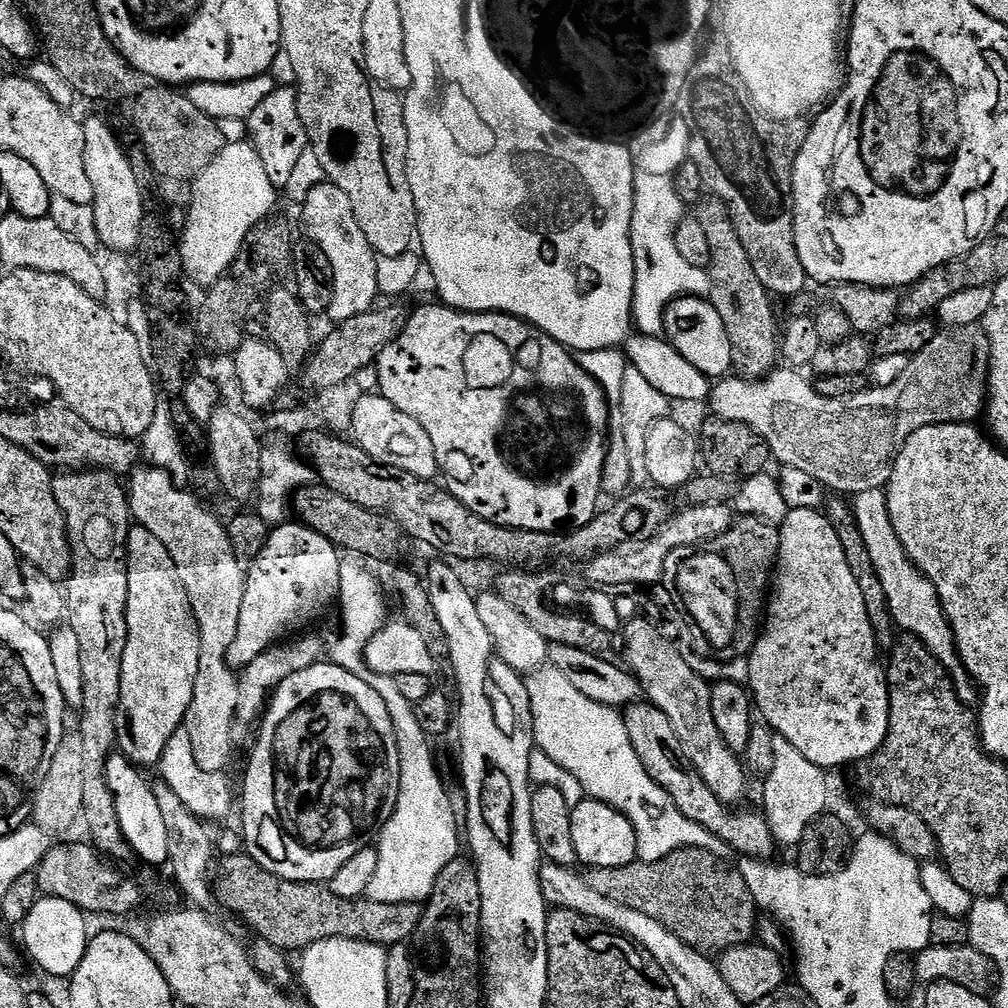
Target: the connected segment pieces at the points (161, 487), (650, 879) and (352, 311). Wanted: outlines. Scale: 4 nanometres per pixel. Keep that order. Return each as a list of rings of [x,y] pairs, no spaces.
[[[140,466],[131,473],[130,479],[132,481],[127,481],[126,491],[131,519],[139,527],[150,530],[150,534],[170,550],[170,558],[174,558],[178,578],[182,578],[186,586],[200,631],[198,678],[194,682],[194,698],[184,715],[182,727],[186,734],[190,734],[196,761],[209,771],[223,771],[233,747],[230,740],[232,718],[240,708],[236,685],[238,676],[228,666],[228,651],[230,642],[234,642],[234,634],[238,634],[246,568],[238,562],[222,520],[220,524],[219,518],[198,497],[188,493],[191,491],[173,484],[170,474],[161,468]]]
[[[679,848],[658,862],[646,862],[637,858],[633,864],[626,866],[592,868],[587,873],[587,878],[590,886],[598,890],[598,894],[606,894],[606,898],[614,902],[642,910],[642,914],[650,914],[650,918],[658,918],[658,922],[682,938],[682,942],[705,954],[723,954],[727,948],[749,943],[758,932],[758,905],[754,894],[750,892],[750,886],[746,886],[746,878],[742,878],[739,867],[704,848]]]
[[[323,183],[314,186],[309,196],[303,201],[304,232],[309,241],[325,252],[333,266],[333,300],[326,313],[332,322],[358,318],[364,312],[370,312],[378,290],[378,270],[376,269],[376,251],[370,246],[366,234],[354,218],[350,198],[338,190],[338,186]]]

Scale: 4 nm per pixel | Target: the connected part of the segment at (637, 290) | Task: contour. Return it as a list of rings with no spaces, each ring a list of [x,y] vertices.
[[[637,172],[634,178],[634,214],[632,215],[632,249],[636,259],[636,278],[634,282],[634,302],[632,303],[632,319],[637,333],[657,338],[664,336],[664,315],[666,310],[681,296],[711,297],[712,277],[703,268],[690,266],[686,258],[678,250],[676,227],[686,219],[686,205],[675,192],[672,174],[655,175]]]

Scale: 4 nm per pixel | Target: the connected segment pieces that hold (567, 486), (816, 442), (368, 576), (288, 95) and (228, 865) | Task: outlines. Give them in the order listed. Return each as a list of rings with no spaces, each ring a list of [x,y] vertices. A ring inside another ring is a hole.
[[[440,302],[417,307],[415,311],[409,315],[406,326],[400,331],[399,336],[386,346],[386,350],[382,350],[379,360],[374,365],[374,373],[376,372],[377,378],[380,379],[381,394],[404,415],[401,417],[418,422],[418,426],[422,426],[422,430],[426,430],[426,434],[430,434],[430,442],[434,442],[436,460],[440,463],[440,472],[452,479],[446,484],[452,496],[458,498],[458,502],[466,505],[471,512],[478,514],[478,518],[486,518],[486,522],[494,522],[498,526],[507,528],[521,528],[531,532],[556,532],[557,530],[581,528],[590,523],[601,507],[603,470],[607,460],[609,442],[608,400],[598,381],[582,368],[577,357],[563,344],[550,338],[543,330],[534,327],[528,321],[520,320],[517,316],[508,316],[504,312],[462,312]],[[508,400],[512,400],[512,404],[516,404],[516,408],[520,408],[520,400],[536,400],[536,408],[540,408],[540,400],[548,400],[548,404],[552,404],[552,428],[556,428],[556,444],[564,444],[564,448],[568,448],[568,452],[572,452],[572,464],[568,464],[568,468],[564,468],[564,472],[560,472],[560,476],[556,476],[556,484],[537,487],[532,485],[531,481],[524,480],[523,476],[512,472],[512,469],[505,467],[504,461],[501,460],[499,451],[496,449],[495,440],[500,423],[503,423],[504,409],[508,408]]]
[[[980,324],[944,328],[937,331],[930,346],[911,357],[907,369],[890,386],[869,386],[863,392],[846,398],[826,398],[816,392],[811,379],[808,381],[804,374],[784,366],[759,380],[721,379],[717,383],[720,385],[717,388],[715,385],[710,392],[711,415],[721,420],[742,422],[759,432],[761,438],[768,441],[773,457],[777,461],[780,459],[781,465],[803,470],[833,493],[855,494],[887,485],[892,477],[892,463],[910,434],[935,424],[979,421],[988,398],[989,366],[990,342]]]
[[[345,563],[340,570],[340,594],[338,609],[344,619],[344,633],[336,645],[331,645],[330,660],[340,668],[345,668],[352,676],[369,675],[370,669],[364,660],[364,651],[376,634],[389,623],[388,604],[384,601],[384,592],[372,572],[367,572],[360,564]]]
[[[278,86],[247,119],[249,141],[262,158],[262,164],[266,166],[266,174],[277,190],[285,189],[295,165],[309,145],[306,128],[302,125],[301,115],[298,114],[298,96],[295,87]]]
[[[246,854],[225,856],[222,863],[214,880],[218,904],[220,900],[221,906],[241,916],[263,943],[273,944],[285,954],[299,953],[323,940],[364,940],[370,946],[408,944],[424,917],[424,908],[410,902],[347,900],[335,896],[331,887],[323,883],[303,884],[278,878],[278,874],[270,874],[270,870],[262,870],[262,866]]]

